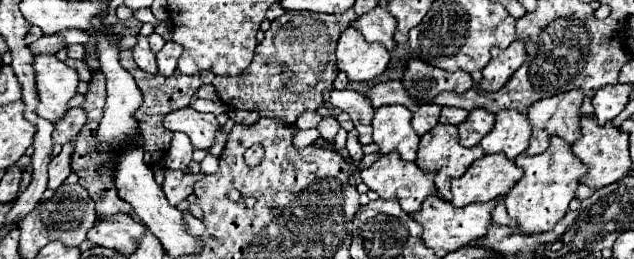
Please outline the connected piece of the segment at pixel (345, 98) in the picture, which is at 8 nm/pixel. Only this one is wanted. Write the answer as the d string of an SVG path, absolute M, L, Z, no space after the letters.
M330 89L330 91L324 91L324 103L346 111L350 115L350 119L354 121L354 127L360 133L358 141L362 145L372 143L374 107L370 105L370 99L366 95L362 95L358 91L350 91L350 89L344 89L344 91Z

